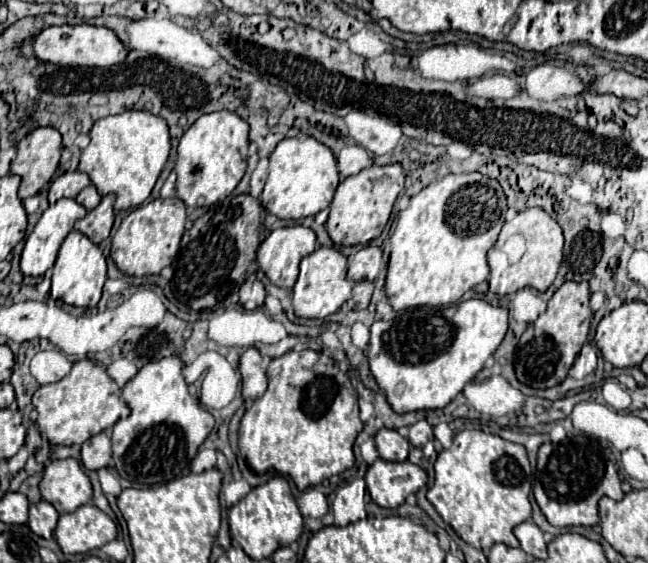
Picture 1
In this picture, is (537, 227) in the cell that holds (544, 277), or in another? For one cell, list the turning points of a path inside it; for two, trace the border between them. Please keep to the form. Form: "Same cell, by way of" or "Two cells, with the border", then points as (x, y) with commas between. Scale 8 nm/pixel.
Same cell, by way of (545, 252)

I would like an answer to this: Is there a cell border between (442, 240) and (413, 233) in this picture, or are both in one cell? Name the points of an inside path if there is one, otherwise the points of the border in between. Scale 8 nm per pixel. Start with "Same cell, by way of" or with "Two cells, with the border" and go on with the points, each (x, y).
Same cell, by way of (432, 231)

